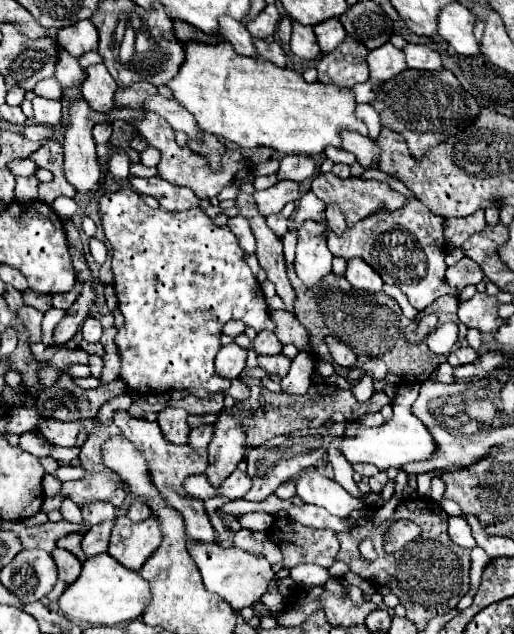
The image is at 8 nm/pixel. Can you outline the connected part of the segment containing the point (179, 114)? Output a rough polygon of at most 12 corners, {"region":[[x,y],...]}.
{"region":[[154,96],[146,108],[194,140],[206,134],[176,100]]}

